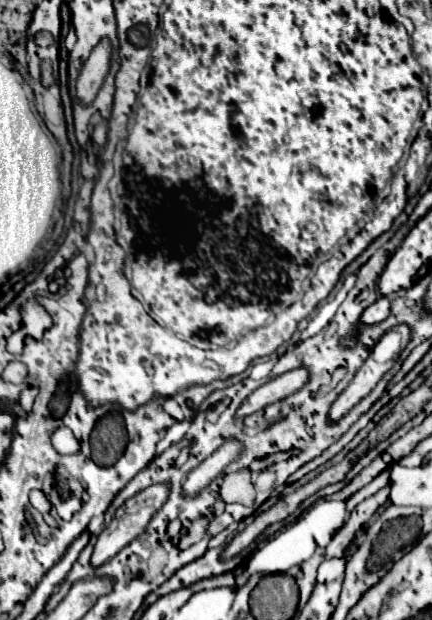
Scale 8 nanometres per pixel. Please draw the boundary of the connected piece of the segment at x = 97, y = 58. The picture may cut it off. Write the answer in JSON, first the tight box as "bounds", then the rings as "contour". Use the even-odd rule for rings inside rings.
{"bounds":[77,39,111,105],"contour":[[[103,39],[103,43],[95,47],[91,57],[83,65],[81,75],[77,79],[77,99],[83,105],[93,105],[97,91],[101,89],[105,75],[109,71],[109,57],[111,57],[111,45],[107,39]]]}

